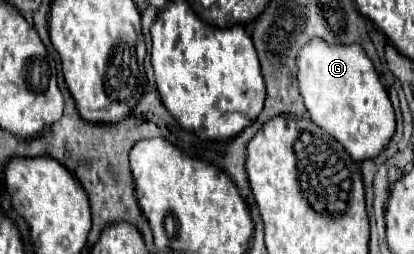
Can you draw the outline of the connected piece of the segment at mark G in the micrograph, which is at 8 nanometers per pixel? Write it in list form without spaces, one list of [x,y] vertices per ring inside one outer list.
[[[312,38],[298,52],[298,88],[314,124],[330,132],[354,160],[376,158],[396,130],[392,102],[374,64],[358,44],[328,44]]]

